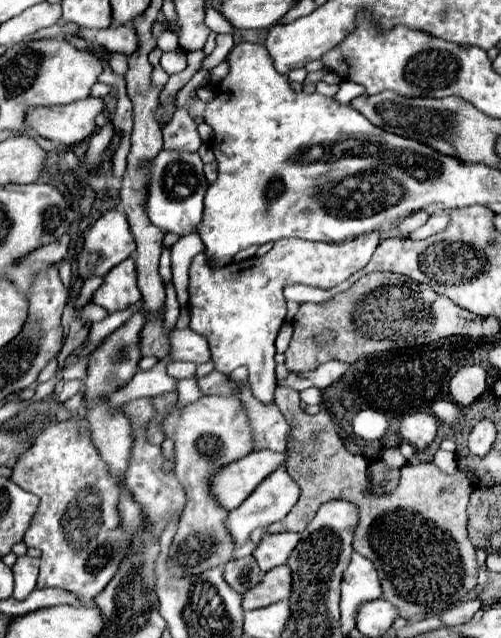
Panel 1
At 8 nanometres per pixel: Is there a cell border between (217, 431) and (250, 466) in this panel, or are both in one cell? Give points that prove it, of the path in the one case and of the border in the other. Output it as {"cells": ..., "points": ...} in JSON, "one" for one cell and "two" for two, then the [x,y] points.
{"cells":"two","points":[[230,512],[222,505],[219,505],[216,497],[211,493],[212,480],[227,465],[245,458],[254,450]]}

